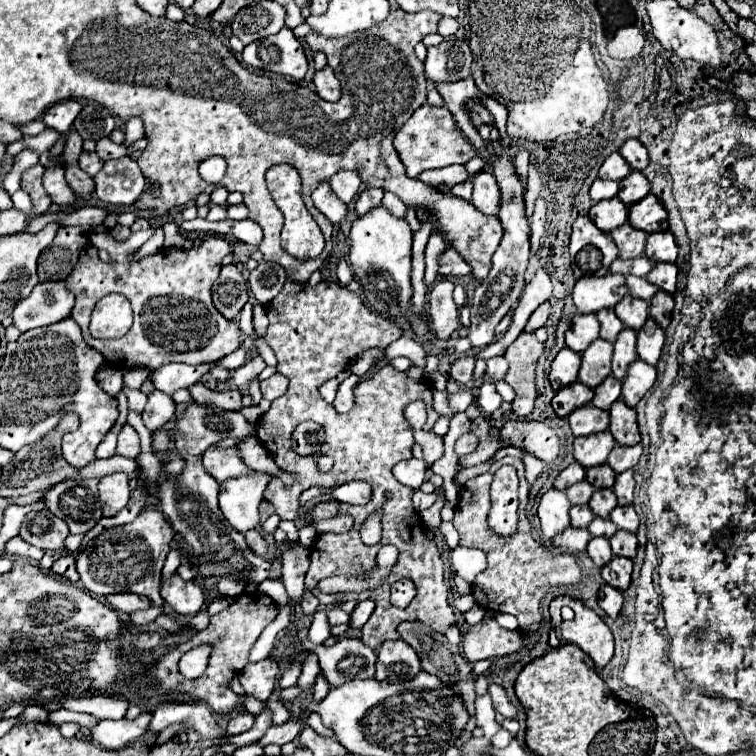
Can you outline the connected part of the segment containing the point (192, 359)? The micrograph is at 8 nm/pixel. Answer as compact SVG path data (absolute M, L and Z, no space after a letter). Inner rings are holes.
M96 227L94 231L98 233L98 239L94 241L106 241L110 261L104 263L98 257L98 247L90 243L82 251L72 273L68 275L66 285L68 289L72 289L72 293L76 293L72 319L80 325L84 341L90 347L98 349L110 365L114 365L116 369L158 369L160 365L166 365L170 361L190 365L216 363L242 345L240 327L216 311L210 293L210 287L218 279L222 267L220 261L232 251L230 241L210 237L200 247L162 249L140 261L132 261L130 255L134 255L142 245L138 233L132 233L128 241L116 241L102 227ZM112 291L128 295L128 301L132 303L134 311L134 325L132 333L126 333L122 339L100 341L88 333L88 326L96 303ZM150 299L152 307L146 307Z

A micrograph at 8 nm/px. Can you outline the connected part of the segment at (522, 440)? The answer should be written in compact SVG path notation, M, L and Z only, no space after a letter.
M510 419L502 425L500 437L504 441L510 441L514 447L536 455L546 463L552 463L560 451L560 441L556 431L538 421Z

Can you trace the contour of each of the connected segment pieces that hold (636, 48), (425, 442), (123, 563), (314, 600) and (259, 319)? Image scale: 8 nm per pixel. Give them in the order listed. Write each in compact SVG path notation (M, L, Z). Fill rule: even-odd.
M622 27L610 41L608 53L616 59L634 59L644 49L644 35L638 27Z
M414 431L414 437L416 437L416 443L422 447L424 451L424 461L432 465L432 461L440 459L442 453L444 453L444 445L442 445L442 437L438 437L434 431Z
M154 509L140 511L140 515L128 525L106 529L76 555L76 571L80 573L84 589L96 595L130 591L146 595L154 607L162 607L164 601L158 589L160 589L162 565L170 551L172 539L174 539L172 525L164 517L164 513Z
M304 591L304 595L302 595L302 611L306 613L306 615L314 615L316 613L316 607L318 607L318 597L312 593L312 591Z
M256 303L256 305L254 305L254 329L256 329L256 333L258 333L258 335L264 335L266 327L268 327L266 305L260 305L260 303Z

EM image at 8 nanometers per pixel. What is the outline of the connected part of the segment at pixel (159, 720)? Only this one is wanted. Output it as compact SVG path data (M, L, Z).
M160 701L154 709L150 731L160 733L168 725L190 725L202 739L208 741L216 741L220 733L220 725L216 723L210 709L202 703Z

